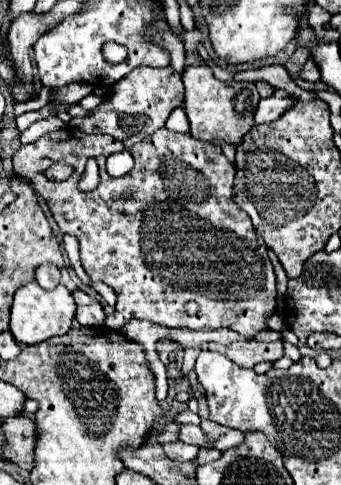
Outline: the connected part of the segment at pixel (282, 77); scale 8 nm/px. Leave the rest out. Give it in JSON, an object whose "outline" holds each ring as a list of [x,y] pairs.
{"outline":[[[270,65],[258,69],[237,72],[233,81],[257,82],[264,80],[276,89],[284,89],[290,96],[302,102],[309,102],[317,98],[314,91],[307,91],[300,88],[290,77],[284,66]]]}

